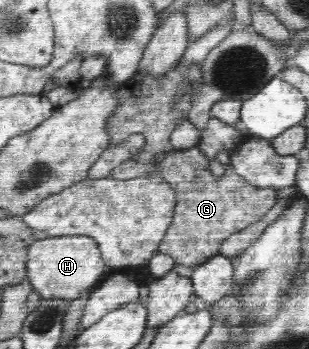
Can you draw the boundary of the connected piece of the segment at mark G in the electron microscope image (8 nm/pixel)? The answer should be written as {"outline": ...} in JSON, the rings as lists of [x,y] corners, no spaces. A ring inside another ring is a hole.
{"outline":[[[193,145],[190,148],[168,152],[163,159],[153,163],[126,160],[116,166],[110,174],[116,180],[159,175],[172,186],[173,193],[176,193],[172,223],[165,231],[157,253],[169,255],[175,259],[175,263],[193,269],[220,254],[222,242],[227,237],[260,221],[278,199],[278,188],[256,187],[238,175],[234,168],[230,169],[230,165],[222,179],[214,179],[208,171],[208,165],[210,159],[198,145]]]}

